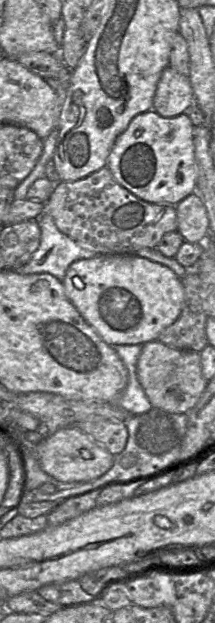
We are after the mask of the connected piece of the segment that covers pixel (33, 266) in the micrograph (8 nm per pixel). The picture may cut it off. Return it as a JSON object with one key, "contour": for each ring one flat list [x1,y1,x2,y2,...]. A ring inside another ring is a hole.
{"contour":[[45,211,36,220,41,230,40,244,20,269,21,273,49,273,63,281,68,267,74,261,97,255,94,250,82,246,62,233,53,218]]}

